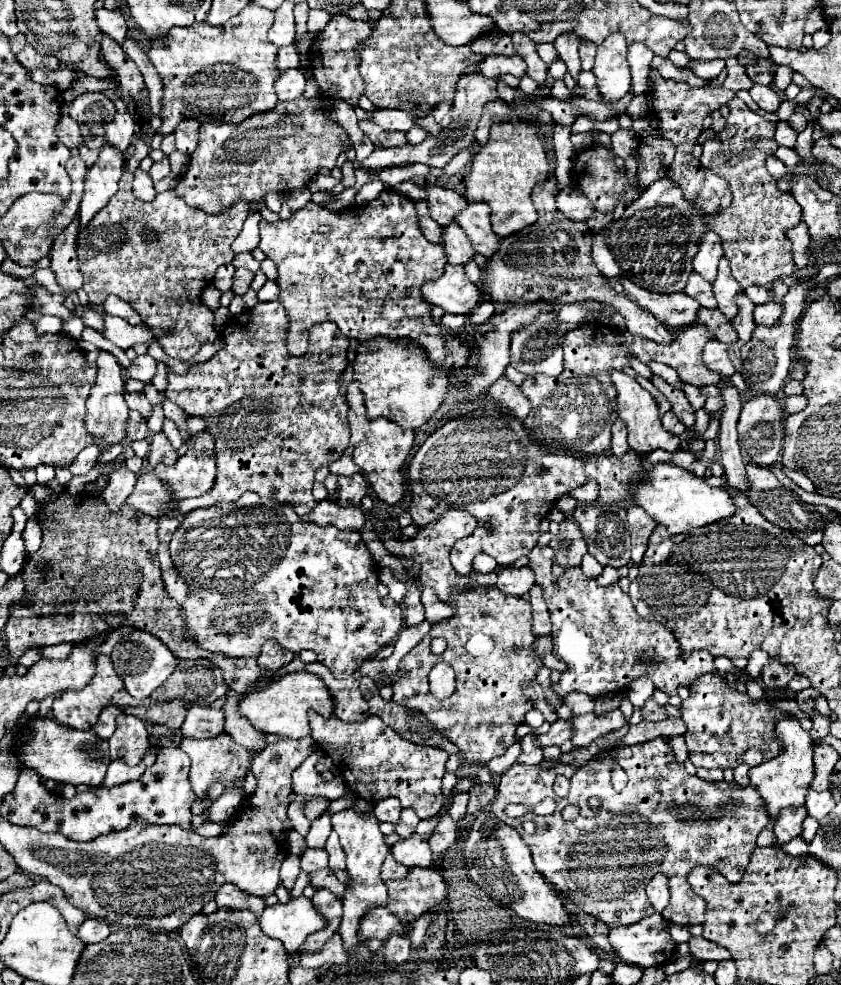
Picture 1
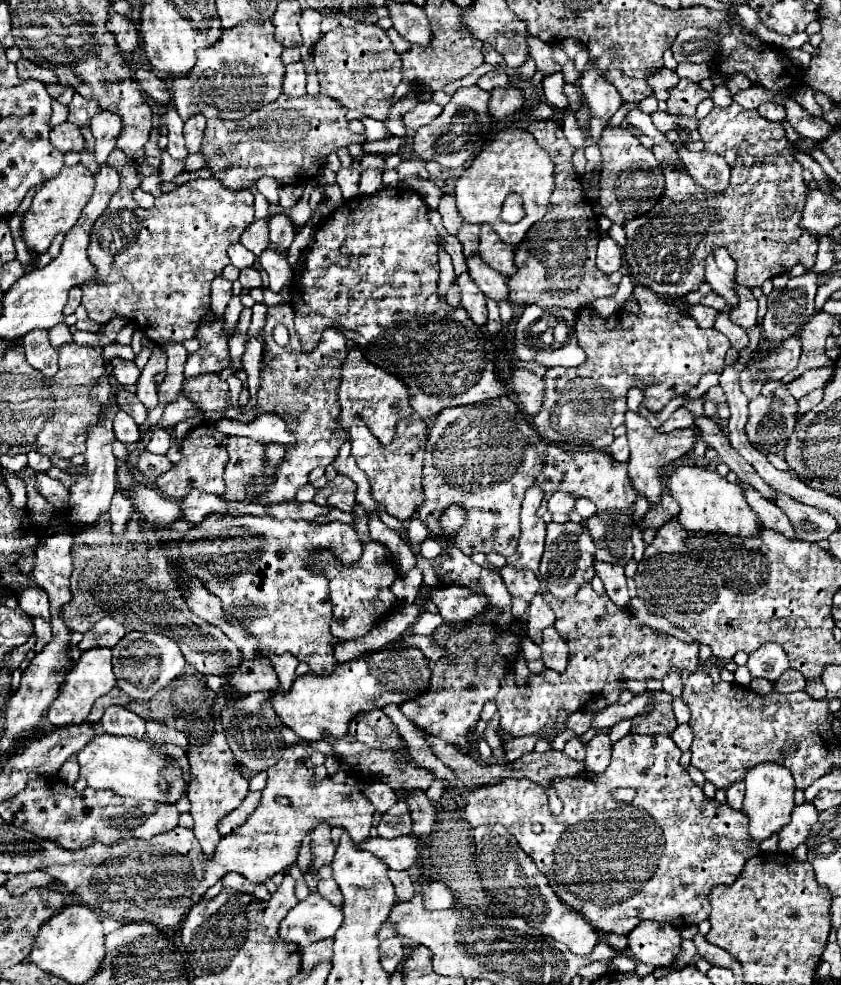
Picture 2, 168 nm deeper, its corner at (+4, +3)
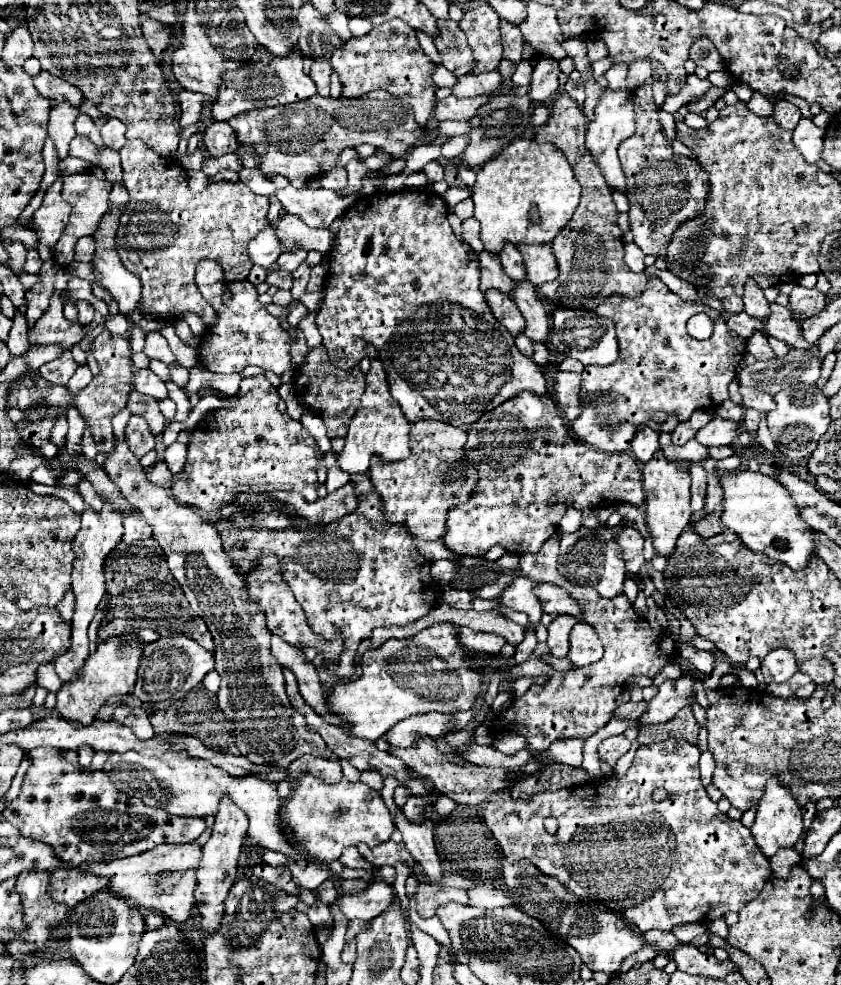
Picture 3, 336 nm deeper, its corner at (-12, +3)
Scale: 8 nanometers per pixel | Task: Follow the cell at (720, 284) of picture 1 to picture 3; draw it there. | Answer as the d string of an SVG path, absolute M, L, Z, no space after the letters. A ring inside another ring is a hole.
M776 303L770 305L772 315L764 321L766 333L770 337L776 337L784 343L788 343L794 349L810 349L812 345L802 337L802 325L794 321L792 311L788 307L780 307Z

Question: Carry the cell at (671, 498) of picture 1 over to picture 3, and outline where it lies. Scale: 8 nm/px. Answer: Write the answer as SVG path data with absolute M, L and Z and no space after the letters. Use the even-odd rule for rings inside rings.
M752 471L724 473L720 481L724 487L722 523L730 531L738 533L752 551L764 553L792 569L806 569L812 555L816 555L814 529L800 517L798 505L790 491L776 479Z

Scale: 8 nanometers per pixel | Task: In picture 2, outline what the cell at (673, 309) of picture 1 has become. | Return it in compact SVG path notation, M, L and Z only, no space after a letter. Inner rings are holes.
M682 301L684 303L684 307L686 307L686 313L692 317L692 319L696 319L696 323L700 325L700 327L712 327L712 321L714 321L714 317L716 317L716 309L712 309L712 307L704 307L704 305L690 305L690 303L686 303L686 301Z

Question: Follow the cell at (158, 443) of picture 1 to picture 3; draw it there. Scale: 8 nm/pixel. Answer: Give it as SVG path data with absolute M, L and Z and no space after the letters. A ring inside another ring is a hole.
M158 461L154 467L150 467L146 471L146 479L154 485L160 485L160 487L168 487L170 481L172 481L172 473L168 469L168 465L164 461Z

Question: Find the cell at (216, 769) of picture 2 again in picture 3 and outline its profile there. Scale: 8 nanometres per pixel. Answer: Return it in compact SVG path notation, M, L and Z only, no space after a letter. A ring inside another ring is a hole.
M224 797L220 801L220 809L216 815L212 837L202 847L202 859L196 865L194 897L196 897L196 907L200 911L200 917L202 917L200 925L202 925L204 937L212 935L220 927L220 921L224 915L226 895L228 895L228 891L234 885L236 875L238 875L238 855L242 849L242 841L246 839L246 829L248 829L248 817L244 817L244 813L236 805L232 805L230 797Z

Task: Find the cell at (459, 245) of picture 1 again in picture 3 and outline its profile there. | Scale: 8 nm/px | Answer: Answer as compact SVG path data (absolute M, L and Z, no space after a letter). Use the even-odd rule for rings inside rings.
M530 281L516 283L510 297L516 299L516 305L526 319L526 337L534 339L538 343L548 343L552 321L548 319L546 307L544 307L542 299L538 297L534 285Z

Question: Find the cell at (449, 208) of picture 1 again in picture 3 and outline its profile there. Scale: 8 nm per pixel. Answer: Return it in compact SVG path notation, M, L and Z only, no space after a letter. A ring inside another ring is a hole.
M506 245L504 253L498 257L504 265L504 271L514 279L514 281L526 281L526 271L524 271L524 261L520 251L514 245Z

